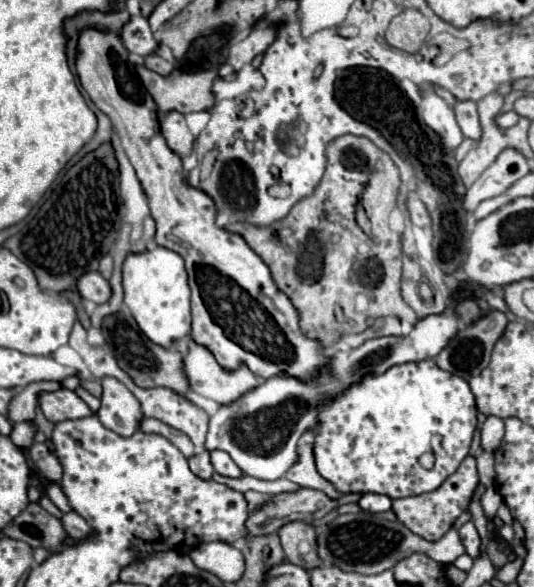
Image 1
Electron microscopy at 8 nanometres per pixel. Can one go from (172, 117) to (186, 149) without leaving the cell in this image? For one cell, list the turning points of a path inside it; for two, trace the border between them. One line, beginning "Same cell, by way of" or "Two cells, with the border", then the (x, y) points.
Same cell, by way of (172, 126)

